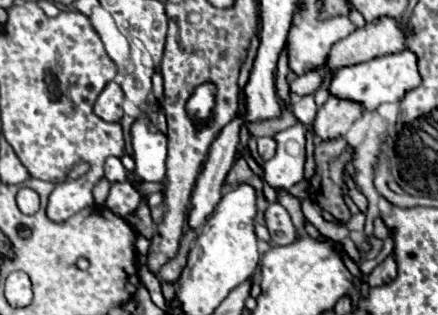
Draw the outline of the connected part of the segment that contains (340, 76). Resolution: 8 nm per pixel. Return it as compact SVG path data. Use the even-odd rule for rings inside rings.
M402 50L402 52L396 52L396 54L380 56L376 60L364 62L364 64L356 64L356 66L336 70L328 90L330 90L332 96L336 96L340 100L356 102L364 108L364 112L372 112L380 104L400 102L404 98L404 94L408 90L416 88L418 84L420 84L420 74L418 74L418 66L416 66L416 56L408 50Z

